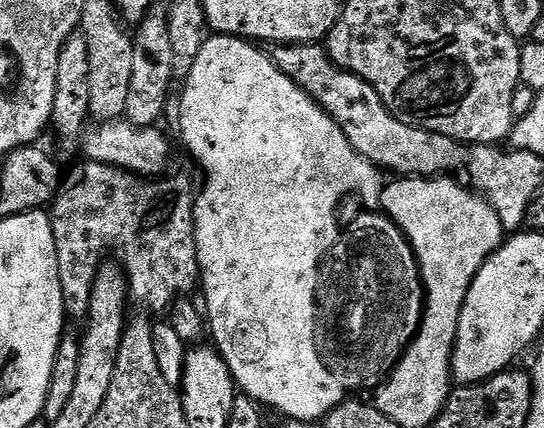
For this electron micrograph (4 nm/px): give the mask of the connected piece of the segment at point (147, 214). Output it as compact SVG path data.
M92 161L84 164L86 167L81 171L81 179L77 179L73 184L62 186L57 192L56 199L51 204L51 214L49 220L53 226L55 233L55 253L59 257L59 281L63 285L63 301L65 302L65 314L77 319L84 320L89 314L89 302L91 301L91 289L93 282L97 276L97 271L101 264L106 262L108 251L117 251L116 258L122 267L125 268L125 276L129 279L129 297L135 304L138 303L139 308L146 312L153 311L168 312L173 304L182 297L192 296L193 290L198 290L199 280L201 277L201 267L197 263L197 237L193 234L193 204L195 202L195 183L188 179L185 175L173 175L170 179L161 179L158 183L144 183L144 178L138 177L136 174L130 173L120 167L111 167L108 163L95 163Z

